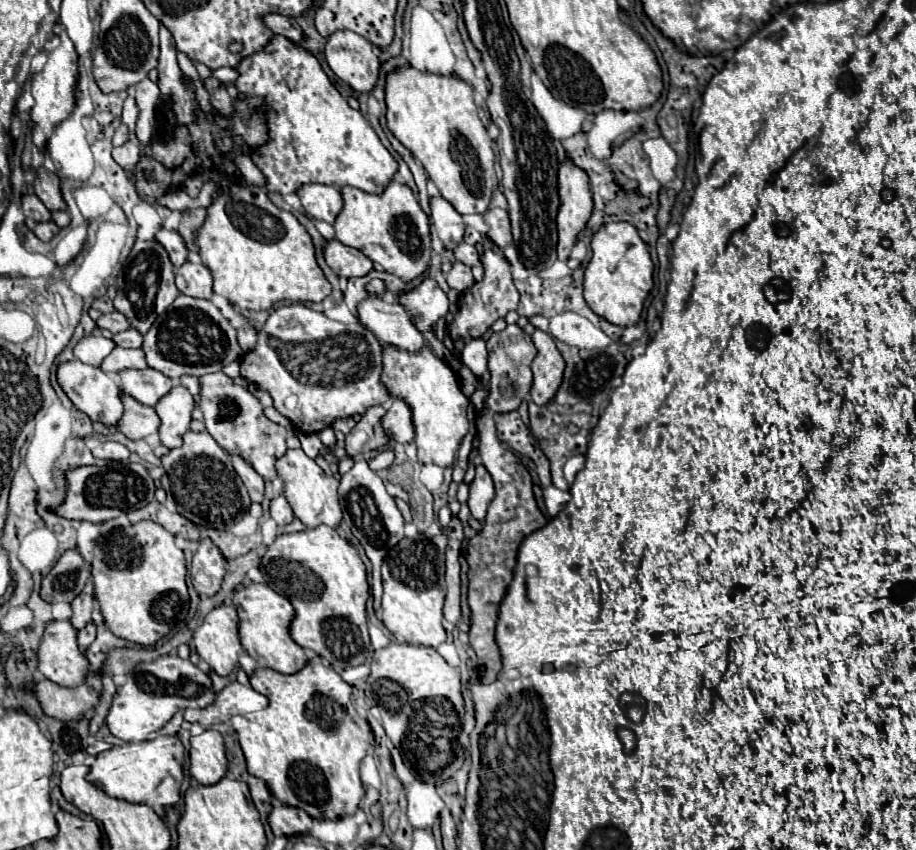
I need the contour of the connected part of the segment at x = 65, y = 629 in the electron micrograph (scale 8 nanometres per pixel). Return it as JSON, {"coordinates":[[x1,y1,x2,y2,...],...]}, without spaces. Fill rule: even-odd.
{"coordinates":[[49,621,45,625,45,633,37,649,37,659,39,659,39,671,49,681,63,687,75,687,75,683,83,683,83,675,87,673,89,667,85,655,81,655,77,647,77,631,71,627,69,621]]}

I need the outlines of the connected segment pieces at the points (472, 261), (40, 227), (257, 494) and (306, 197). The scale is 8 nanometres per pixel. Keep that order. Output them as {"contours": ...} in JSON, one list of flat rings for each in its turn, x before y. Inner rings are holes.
{"contours":[[[461,241,461,243,455,247,453,255,455,255,455,259,457,259,457,261,465,263,467,267,479,265,479,253,477,253,477,249,475,249,473,245,467,245,465,241]],[[45,221,45,223,35,223,33,233,41,239,41,241,49,241,53,235,59,233,59,227,53,221]],[[229,455,229,457,231,457,231,463,233,463,237,475,241,477,243,485,247,487,251,501,261,503,263,501,263,477,241,455]],[[303,185,297,195,305,213,325,223,333,223,343,207,339,189,331,185]]]}

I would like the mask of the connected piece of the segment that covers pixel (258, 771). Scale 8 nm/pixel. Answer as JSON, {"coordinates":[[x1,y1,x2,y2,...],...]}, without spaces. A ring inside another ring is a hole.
{"coordinates":[[307,661,301,671,291,675,257,667,249,675,249,683,255,691,269,699,269,705,263,711,237,715,231,719,245,753,247,771,263,779,281,803,291,803,315,819,337,819,341,815,355,813,365,793,359,779,359,763,367,753,373,733,369,723,359,717,351,703,351,687,333,667,315,661]]}

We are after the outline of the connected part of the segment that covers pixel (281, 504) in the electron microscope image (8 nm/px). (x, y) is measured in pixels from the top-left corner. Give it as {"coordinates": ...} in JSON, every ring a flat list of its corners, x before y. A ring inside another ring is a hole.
{"coordinates":[[275,495,275,497,271,499,269,513,271,513,271,517,277,521,277,525,287,525,287,523,291,523,293,517,295,517,293,511,291,511,291,507,289,507,289,503,287,503,287,499,285,499,283,495]]}

